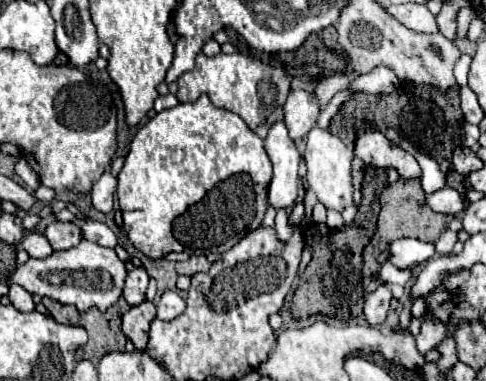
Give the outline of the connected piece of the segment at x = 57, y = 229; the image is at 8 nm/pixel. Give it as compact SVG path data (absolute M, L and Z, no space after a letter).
M55 221L51 225L47 225L45 229L45 237L49 239L51 247L55 251L63 251L63 249L71 249L81 241L81 231L77 225L73 223L61 223Z

